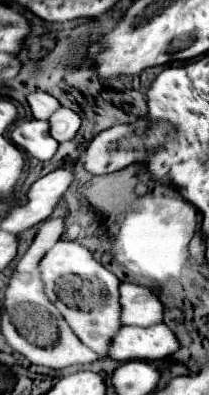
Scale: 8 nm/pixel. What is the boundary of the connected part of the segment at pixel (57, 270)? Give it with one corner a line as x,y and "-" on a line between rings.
67,240
57,242
57,246
49,250
49,254
41,260
39,270
45,282
45,294
61,310
73,332
81,338
81,342
99,352
101,358
109,358
111,342
123,328
119,302
121,280
109,272
91,250

